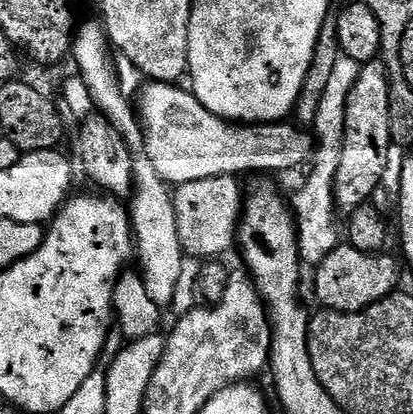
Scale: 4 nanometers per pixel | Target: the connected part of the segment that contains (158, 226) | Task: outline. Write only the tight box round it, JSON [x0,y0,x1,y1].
[70,20,185,307]

